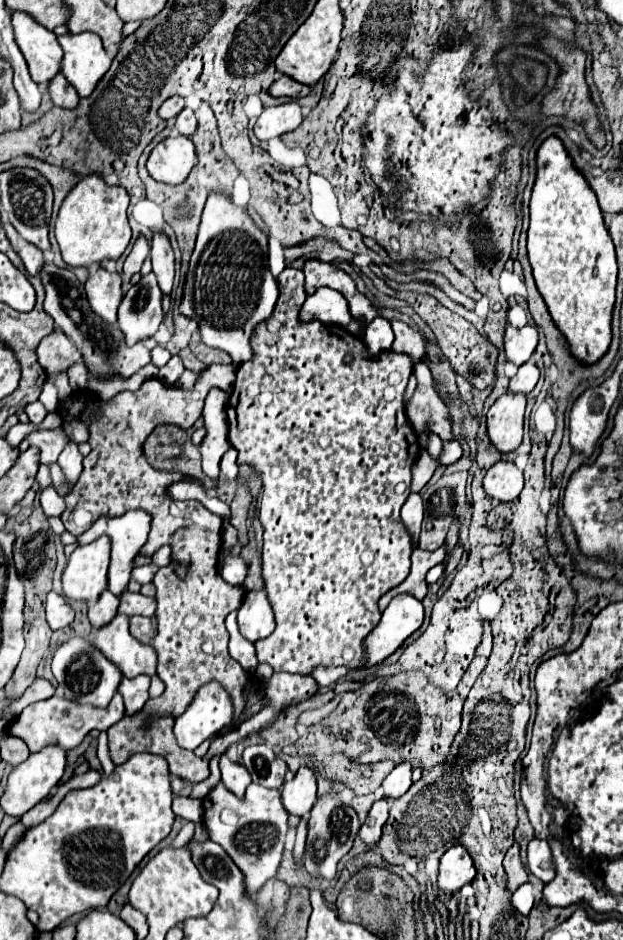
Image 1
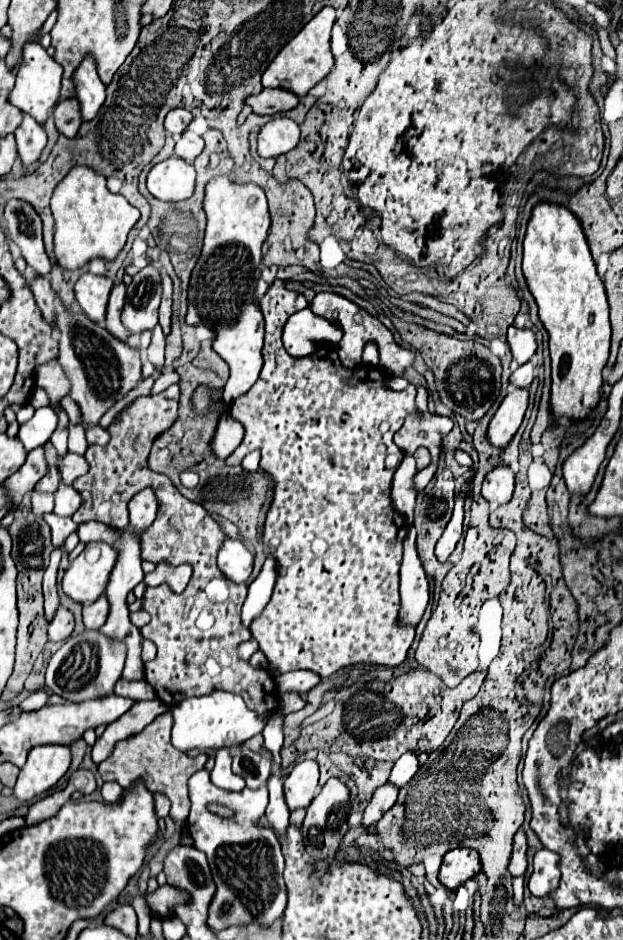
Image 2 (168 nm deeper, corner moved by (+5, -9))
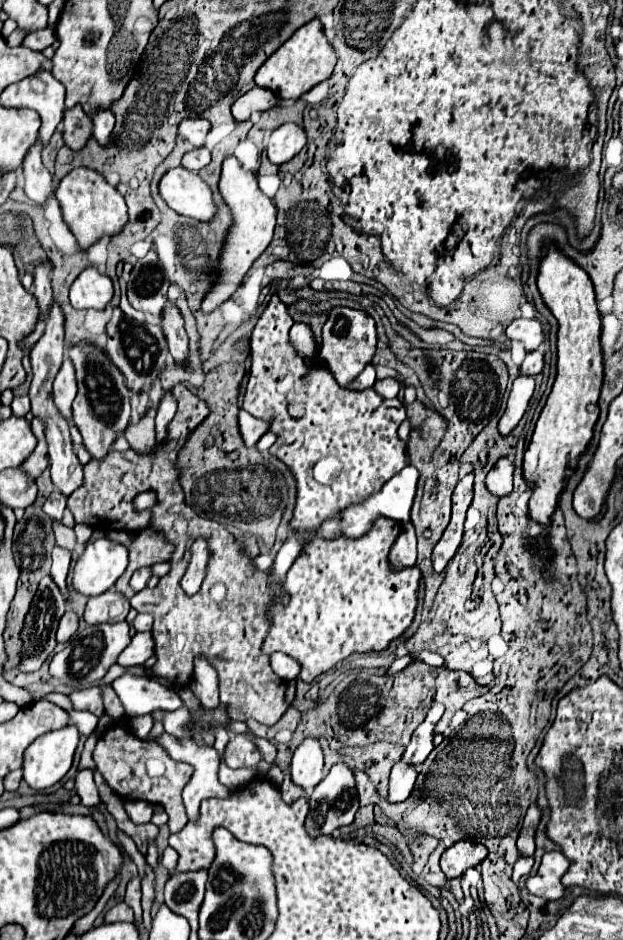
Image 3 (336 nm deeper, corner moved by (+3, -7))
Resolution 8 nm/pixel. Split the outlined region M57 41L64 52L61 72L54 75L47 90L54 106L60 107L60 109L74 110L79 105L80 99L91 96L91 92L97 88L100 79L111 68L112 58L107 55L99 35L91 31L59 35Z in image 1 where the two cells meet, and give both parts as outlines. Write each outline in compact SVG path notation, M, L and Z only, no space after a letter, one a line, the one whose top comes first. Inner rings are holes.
M91 31L57 36L63 48L61 74L75 87L79 98L91 92L111 68L112 58L107 55L99 35Z
M61 72L54 75L47 90L54 106L60 109L74 110L79 105L79 94Z

